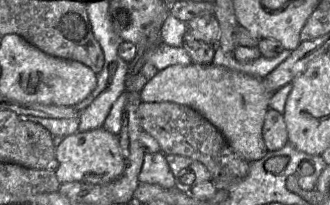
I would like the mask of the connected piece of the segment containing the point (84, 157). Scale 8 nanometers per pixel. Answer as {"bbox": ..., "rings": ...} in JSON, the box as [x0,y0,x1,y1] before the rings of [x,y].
{"bbox":[55,127,124,184],"rings":[[[103,127],[63,137],[55,153],[59,163],[55,174],[61,184],[74,181],[104,184],[118,178],[124,170],[118,136]]]}

